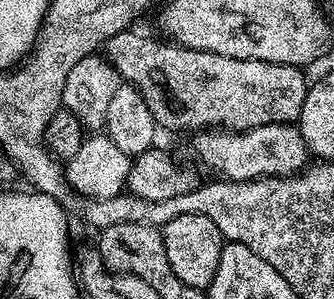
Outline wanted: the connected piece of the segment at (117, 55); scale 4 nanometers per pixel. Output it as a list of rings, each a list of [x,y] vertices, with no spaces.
[[[134,32],[117,33],[108,38],[104,46],[104,56],[125,84],[135,85],[140,95],[144,95],[144,103],[148,103],[148,111],[152,111],[155,126],[162,128],[163,125],[166,129],[190,129],[189,131],[229,129],[243,133],[252,127],[297,122],[300,107],[304,107],[308,88],[308,80],[306,81],[305,75],[302,74],[305,72],[299,66],[228,59],[228,55],[186,49],[183,45],[167,43],[157,36],[145,37],[142,33]]]

